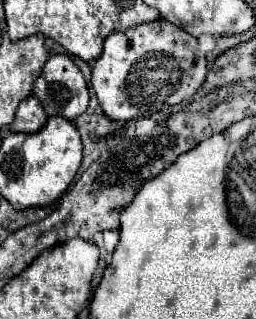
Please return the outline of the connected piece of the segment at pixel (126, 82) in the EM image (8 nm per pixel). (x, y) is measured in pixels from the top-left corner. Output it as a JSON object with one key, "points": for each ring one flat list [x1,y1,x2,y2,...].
{"points":[[154,20,148,24,128,28,124,32,114,32,104,40,104,50,92,68,92,88,98,96,98,102,104,114,112,120,126,122,132,118,150,116,158,110,164,110,168,106,174,106,192,98,200,90,206,78,206,72,208,72,206,58,198,50,198,40,188,32,184,32,182,28,170,24,168,20]]}

